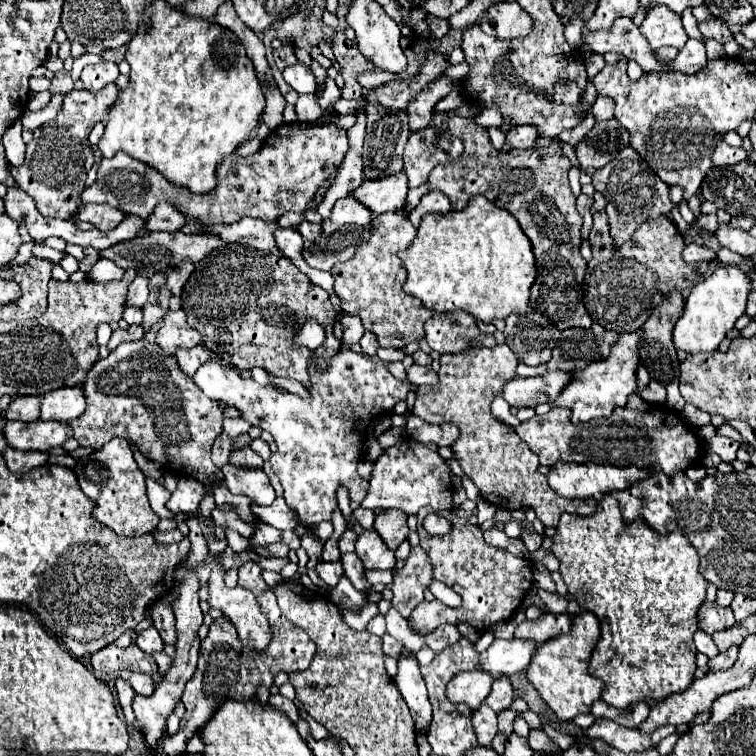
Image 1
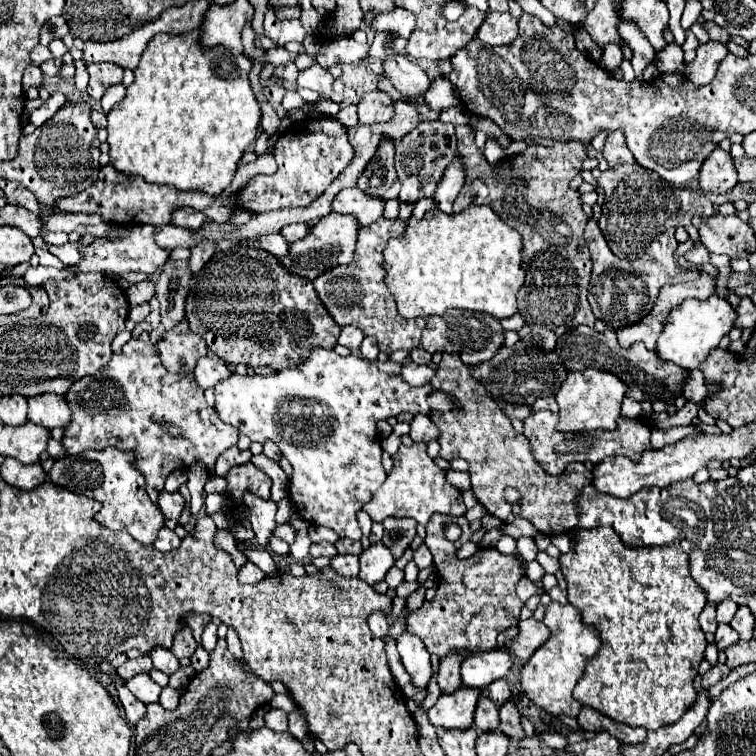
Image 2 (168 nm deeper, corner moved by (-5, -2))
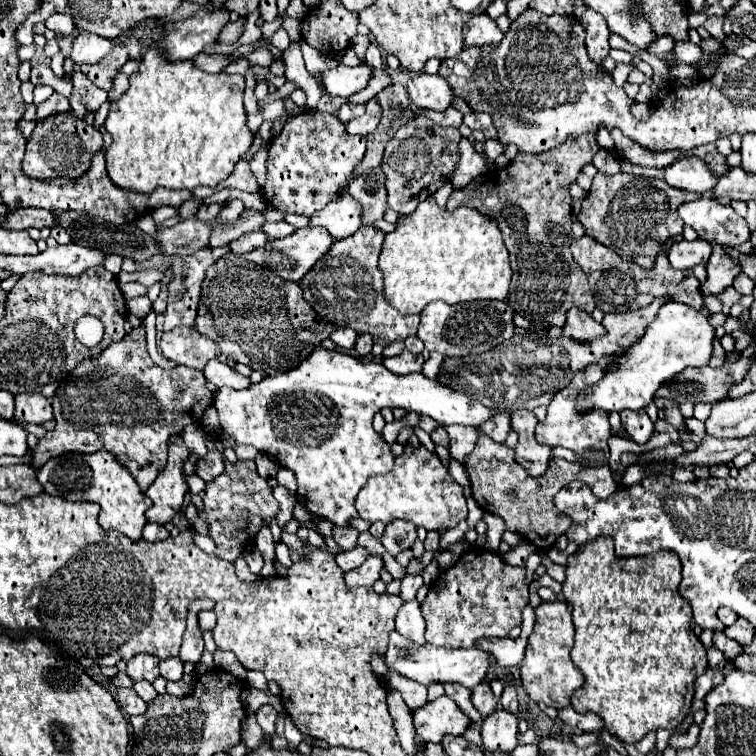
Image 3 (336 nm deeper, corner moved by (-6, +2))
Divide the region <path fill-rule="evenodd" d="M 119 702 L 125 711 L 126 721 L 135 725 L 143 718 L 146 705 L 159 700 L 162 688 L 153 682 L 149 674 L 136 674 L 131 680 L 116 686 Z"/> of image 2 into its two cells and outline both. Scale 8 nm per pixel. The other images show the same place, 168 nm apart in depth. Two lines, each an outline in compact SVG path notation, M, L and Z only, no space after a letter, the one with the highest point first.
M136 674L131 680L126 680L125 686L143 704L149 705L159 700L162 688L153 682L149 674Z
M125 683L116 686L119 702L125 711L126 721L130 725L135 725L143 718L146 711L146 704L143 704L138 698L126 688Z

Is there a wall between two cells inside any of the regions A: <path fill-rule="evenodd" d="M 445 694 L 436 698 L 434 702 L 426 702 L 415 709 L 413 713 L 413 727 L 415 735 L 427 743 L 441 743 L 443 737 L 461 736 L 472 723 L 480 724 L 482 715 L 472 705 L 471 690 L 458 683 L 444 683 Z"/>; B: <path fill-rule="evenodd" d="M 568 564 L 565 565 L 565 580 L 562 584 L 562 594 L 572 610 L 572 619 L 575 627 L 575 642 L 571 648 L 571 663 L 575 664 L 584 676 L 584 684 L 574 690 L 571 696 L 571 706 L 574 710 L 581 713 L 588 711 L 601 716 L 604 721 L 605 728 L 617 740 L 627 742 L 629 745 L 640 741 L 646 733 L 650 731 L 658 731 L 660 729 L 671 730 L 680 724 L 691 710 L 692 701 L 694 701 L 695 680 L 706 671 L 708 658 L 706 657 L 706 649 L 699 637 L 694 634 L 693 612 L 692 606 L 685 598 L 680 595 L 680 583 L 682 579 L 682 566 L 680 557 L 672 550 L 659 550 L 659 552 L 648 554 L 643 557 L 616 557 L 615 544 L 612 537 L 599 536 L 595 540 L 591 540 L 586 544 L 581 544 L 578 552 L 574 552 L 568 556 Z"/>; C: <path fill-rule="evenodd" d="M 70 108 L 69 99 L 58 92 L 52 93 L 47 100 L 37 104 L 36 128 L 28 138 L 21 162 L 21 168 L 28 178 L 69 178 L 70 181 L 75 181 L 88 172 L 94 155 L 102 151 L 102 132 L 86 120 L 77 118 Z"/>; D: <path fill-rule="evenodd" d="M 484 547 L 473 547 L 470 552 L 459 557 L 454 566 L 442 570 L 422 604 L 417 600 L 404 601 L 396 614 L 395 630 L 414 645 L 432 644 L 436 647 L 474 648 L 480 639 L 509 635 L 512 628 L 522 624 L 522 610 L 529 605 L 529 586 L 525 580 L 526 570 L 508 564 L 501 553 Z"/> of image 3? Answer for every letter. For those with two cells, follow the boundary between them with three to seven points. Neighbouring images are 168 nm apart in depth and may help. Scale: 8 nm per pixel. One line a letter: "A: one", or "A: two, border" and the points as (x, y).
A: two, border (445, 692), (459, 707), (472, 721)
B: one
C: two, border (69, 111), (53, 114), (37, 119)
D: two, border (421, 604), (419, 607), (425, 624), (424, 639), (426, 642)

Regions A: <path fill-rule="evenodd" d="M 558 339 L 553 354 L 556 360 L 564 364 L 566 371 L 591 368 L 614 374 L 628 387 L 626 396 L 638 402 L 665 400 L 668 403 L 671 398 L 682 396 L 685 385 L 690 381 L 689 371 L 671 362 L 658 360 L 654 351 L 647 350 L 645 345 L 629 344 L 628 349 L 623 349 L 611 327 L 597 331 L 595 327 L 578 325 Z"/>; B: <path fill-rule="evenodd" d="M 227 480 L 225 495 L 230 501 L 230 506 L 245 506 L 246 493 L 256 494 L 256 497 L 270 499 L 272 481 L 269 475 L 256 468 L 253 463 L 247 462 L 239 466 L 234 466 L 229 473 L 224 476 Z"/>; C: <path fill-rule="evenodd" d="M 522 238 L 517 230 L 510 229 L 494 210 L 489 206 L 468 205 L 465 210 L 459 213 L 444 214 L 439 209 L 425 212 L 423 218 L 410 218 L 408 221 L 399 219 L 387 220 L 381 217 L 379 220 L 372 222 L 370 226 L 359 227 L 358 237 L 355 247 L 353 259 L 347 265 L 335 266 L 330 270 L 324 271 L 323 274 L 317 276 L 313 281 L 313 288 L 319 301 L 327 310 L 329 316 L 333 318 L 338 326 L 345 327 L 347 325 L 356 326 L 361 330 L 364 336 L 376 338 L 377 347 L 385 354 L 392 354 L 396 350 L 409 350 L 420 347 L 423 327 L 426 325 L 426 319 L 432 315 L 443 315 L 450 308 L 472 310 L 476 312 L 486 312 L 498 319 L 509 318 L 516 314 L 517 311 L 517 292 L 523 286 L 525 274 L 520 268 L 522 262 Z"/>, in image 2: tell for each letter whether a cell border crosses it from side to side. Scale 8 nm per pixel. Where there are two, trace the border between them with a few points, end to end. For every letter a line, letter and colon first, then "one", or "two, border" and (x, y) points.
A: one
B: one
C: two, border (407, 221), (402, 233), (391, 237), (382, 251), (383, 281), (400, 316), (425, 319)

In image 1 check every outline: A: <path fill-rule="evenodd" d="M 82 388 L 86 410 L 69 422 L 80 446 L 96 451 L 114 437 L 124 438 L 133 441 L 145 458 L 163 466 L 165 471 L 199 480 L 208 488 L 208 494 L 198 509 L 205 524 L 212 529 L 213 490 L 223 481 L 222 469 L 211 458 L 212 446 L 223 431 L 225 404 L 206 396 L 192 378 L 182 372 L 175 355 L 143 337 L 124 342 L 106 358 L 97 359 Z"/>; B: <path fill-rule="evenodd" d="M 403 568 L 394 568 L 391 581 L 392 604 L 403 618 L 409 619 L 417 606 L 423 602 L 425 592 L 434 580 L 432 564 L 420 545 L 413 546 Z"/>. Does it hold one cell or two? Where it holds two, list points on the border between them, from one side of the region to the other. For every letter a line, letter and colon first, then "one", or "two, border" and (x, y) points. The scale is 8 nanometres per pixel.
A: one
B: one

